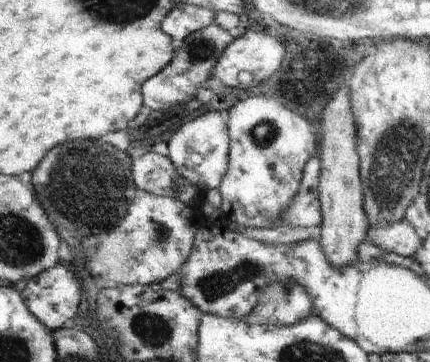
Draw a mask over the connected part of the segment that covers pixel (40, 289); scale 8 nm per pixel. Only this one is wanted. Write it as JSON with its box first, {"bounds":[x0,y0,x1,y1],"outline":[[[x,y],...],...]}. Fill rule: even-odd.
{"bounds":[20,262,81,331],"outline":[[[59,262],[51,269],[26,281],[27,284],[20,291],[20,294],[33,317],[45,324],[49,330],[54,331],[71,324],[77,313],[79,313],[81,285],[77,279],[77,273],[73,271],[68,263]]]}

